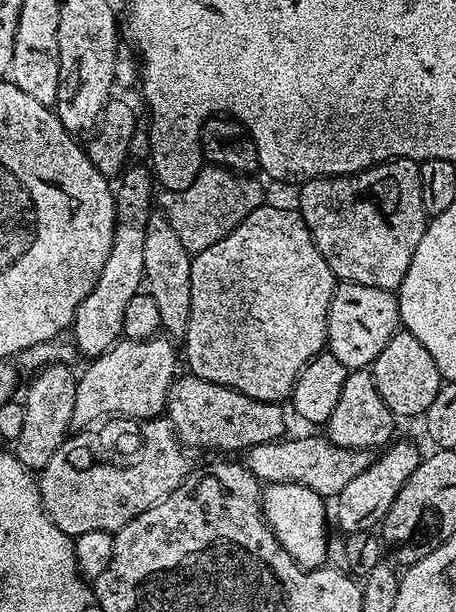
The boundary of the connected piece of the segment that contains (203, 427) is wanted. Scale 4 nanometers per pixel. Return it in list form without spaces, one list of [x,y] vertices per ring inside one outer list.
[[[193,374],[185,375],[179,375],[171,382],[164,416],[187,449],[215,448],[218,452],[242,454],[287,435],[286,416],[282,413],[281,403],[248,398],[245,392],[232,390],[229,384],[208,382]]]

